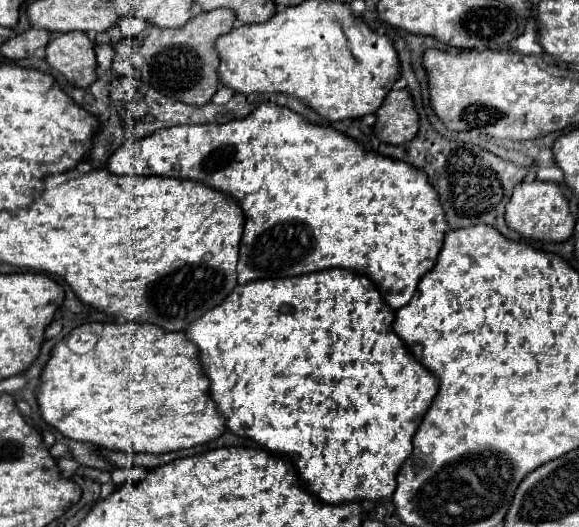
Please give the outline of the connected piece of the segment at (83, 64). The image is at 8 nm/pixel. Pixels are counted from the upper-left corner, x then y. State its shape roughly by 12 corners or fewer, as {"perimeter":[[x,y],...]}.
{"perimeter":[[87,33],[55,35],[45,61],[75,87],[97,79]]}

